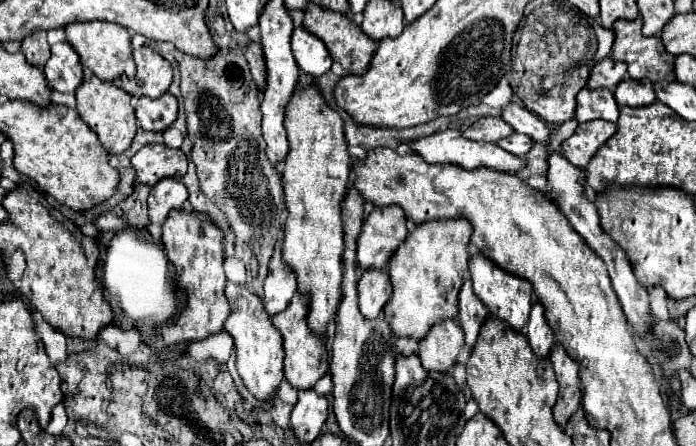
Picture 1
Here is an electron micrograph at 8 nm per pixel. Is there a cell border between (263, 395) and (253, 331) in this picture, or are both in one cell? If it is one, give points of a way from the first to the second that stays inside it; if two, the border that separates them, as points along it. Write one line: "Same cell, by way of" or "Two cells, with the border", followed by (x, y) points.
Same cell, by way of (255, 360), (250, 339)

